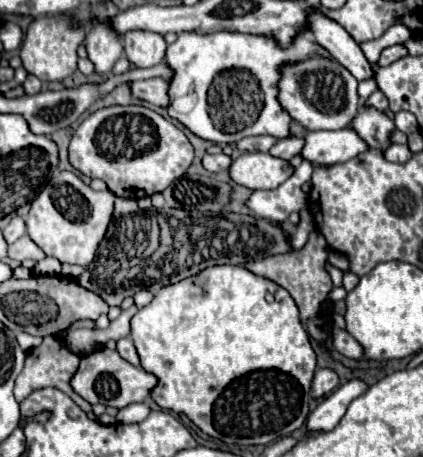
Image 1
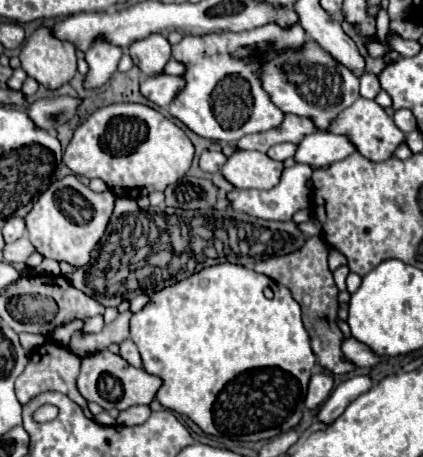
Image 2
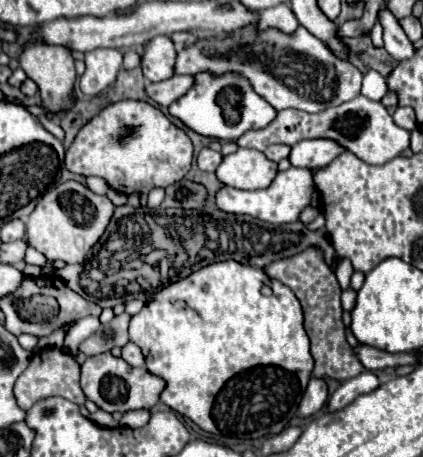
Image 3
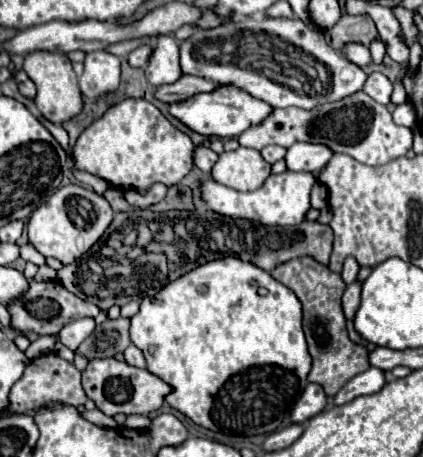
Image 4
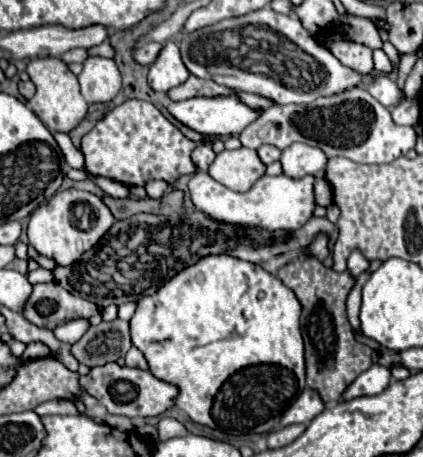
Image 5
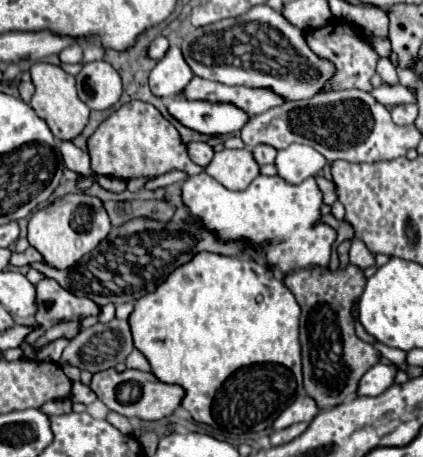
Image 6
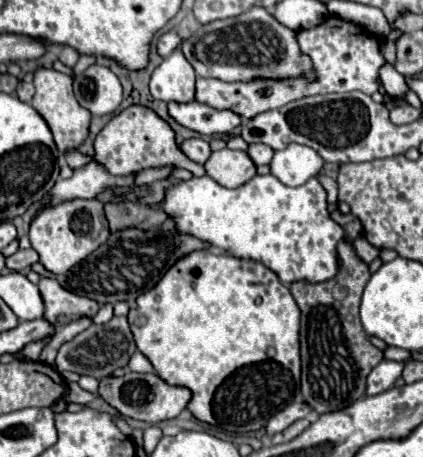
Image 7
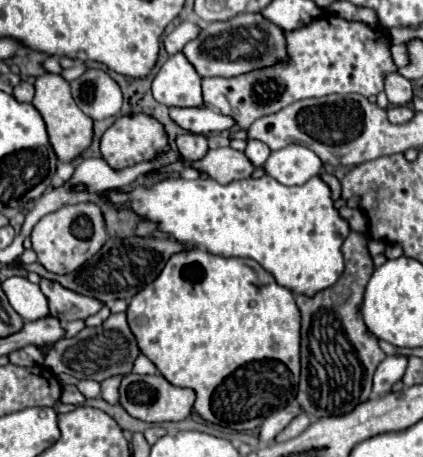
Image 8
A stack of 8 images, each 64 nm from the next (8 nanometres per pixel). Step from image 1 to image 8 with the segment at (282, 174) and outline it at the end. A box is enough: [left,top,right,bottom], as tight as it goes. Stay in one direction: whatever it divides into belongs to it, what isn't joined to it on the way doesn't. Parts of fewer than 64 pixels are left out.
[186,148,254,184]

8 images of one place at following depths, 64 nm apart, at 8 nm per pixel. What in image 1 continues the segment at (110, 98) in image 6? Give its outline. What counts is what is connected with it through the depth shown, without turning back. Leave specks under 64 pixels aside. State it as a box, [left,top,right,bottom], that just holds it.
[84,24,124,74]

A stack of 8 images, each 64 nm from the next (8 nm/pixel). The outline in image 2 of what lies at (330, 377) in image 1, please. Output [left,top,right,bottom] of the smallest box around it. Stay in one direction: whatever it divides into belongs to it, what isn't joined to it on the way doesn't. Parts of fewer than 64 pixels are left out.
[304,372,334,410]

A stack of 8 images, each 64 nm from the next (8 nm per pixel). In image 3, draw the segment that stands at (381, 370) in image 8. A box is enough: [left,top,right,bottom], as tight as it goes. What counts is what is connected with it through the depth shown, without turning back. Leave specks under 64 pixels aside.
[328,370,380,412]

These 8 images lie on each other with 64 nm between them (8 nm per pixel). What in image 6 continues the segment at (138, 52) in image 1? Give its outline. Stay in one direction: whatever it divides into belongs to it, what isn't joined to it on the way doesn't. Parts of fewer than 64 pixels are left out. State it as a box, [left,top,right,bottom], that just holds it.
[150,46,192,96]

